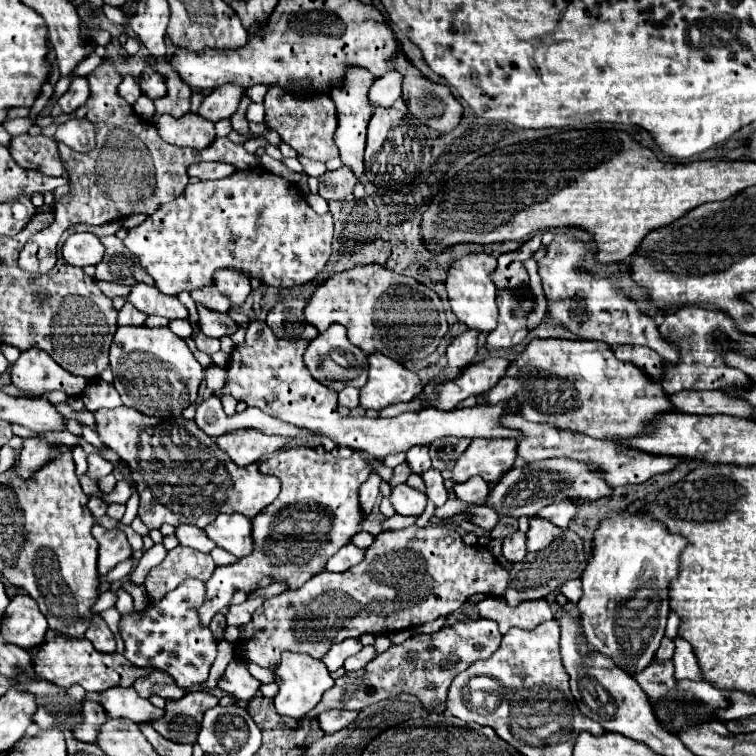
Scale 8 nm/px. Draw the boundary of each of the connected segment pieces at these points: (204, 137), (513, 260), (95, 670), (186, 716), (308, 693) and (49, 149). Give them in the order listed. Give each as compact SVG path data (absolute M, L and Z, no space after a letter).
M189 112L181 118L175 118L171 114L163 114L157 120L157 130L161 138L175 146L187 146L187 148L205 148L215 138L215 124L207 118L199 118L197 114Z
M535 234L531 240L521 244L517 250L501 254L497 258L497 268L493 270L491 278L499 290L503 288L527 288L529 286L529 274L523 266L527 258L533 256L541 246L541 234Z
M63 636L49 638L43 644L43 648L35 656L35 672L57 686L79 684L87 692L101 692L117 684L133 686L133 682L137 680L135 666L123 654L117 652L101 654L93 648L93 644L87 638L63 638Z
M189 692L179 700L167 700L165 714L153 720L153 728L171 742L193 744L199 734L201 718L209 706L217 706L217 698L209 692Z
M283 652L281 662L271 668L275 674L275 682L279 684L279 692L275 696L275 708L283 716L291 718L303 718L309 710L315 708L315 704L321 700L323 692L329 690L335 682L327 670L327 666L321 660L311 658L309 654L293 654L293 652Z
M43 134L15 136L9 144L9 152L21 168L37 170L47 176L63 176L65 174L65 166L59 156L57 142L53 138L43 136Z

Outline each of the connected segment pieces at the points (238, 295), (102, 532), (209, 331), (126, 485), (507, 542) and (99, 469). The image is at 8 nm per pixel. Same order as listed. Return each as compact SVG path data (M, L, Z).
M219 268L215 270L215 280L213 284L217 290L227 294L231 298L231 306L241 306L247 294L251 292L251 282L249 276L241 270L235 268Z
M99 524L93 526L93 536L99 542L99 558L97 558L97 570L99 574L107 574L115 564L127 560L133 552L131 546L121 530L107 530Z
M197 304L197 314L199 314L201 332L211 338L221 338L225 334L233 334L237 328L237 324L229 318L227 312L207 310L203 304Z
M131 478L131 482L129 482L129 480L119 480L117 486L115 486L115 490L113 490L111 494L101 494L101 498L103 498L107 504L111 504L111 502L125 504L125 502L129 500L129 496L133 494L135 488L137 488L137 486L135 486L135 480L133 480L133 478Z
M513 532L509 538L503 540L503 556L509 562L521 562L525 558L527 548L525 548L525 534L523 532Z
M89 454L87 456L87 462L89 462L89 468L87 468L85 476L93 478L93 480L99 480L99 478L107 476L113 470L113 464L107 462L101 454Z

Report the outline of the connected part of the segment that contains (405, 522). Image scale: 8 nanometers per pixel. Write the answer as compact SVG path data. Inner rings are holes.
M399 516L399 518L387 518L383 522L385 530L401 530L407 526L413 526L417 522L417 516Z

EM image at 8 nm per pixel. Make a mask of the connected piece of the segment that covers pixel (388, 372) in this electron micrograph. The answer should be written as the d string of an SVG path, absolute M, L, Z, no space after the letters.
M381 352L369 354L369 380L361 388L359 406L363 410L381 410L389 404L409 402L421 394L423 384L397 360L383 356Z

